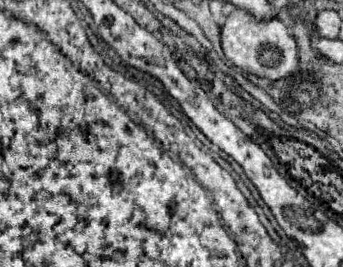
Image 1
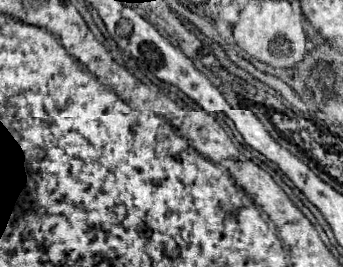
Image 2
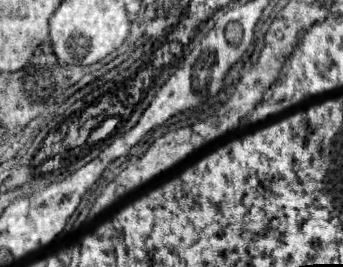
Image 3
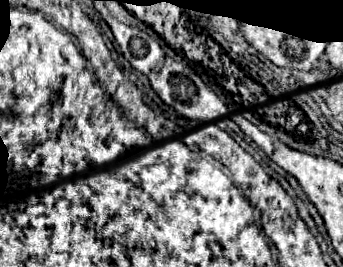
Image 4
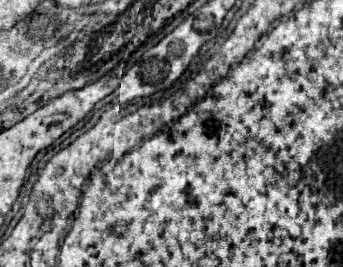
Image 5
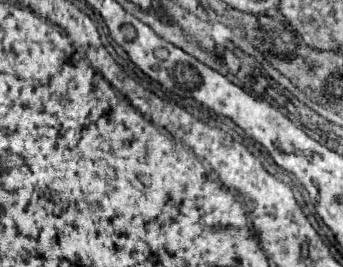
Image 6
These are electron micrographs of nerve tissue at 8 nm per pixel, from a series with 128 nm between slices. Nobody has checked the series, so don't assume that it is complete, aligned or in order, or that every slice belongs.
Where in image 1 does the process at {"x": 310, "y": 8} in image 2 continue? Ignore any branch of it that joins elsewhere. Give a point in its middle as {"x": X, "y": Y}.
{"x": 328, "y": 23}

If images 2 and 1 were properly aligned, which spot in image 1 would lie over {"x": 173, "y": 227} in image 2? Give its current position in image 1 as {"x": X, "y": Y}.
{"x": 131, "y": 218}

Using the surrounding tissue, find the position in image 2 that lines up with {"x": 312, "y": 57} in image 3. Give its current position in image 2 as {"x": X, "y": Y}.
{"x": 47, "y": 53}

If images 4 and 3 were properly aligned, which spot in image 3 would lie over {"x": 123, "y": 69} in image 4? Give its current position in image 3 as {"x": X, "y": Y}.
{"x": 246, "y": 60}

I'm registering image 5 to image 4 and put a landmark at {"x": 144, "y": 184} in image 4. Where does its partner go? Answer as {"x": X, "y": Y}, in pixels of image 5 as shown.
{"x": 192, "y": 180}

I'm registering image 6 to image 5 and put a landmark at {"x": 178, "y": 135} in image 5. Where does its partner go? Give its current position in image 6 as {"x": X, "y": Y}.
{"x": 147, "y": 139}

